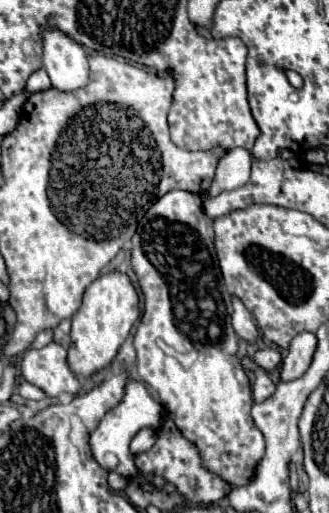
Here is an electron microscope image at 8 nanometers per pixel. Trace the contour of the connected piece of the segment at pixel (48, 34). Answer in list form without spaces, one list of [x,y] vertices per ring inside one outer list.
[[[59,28],[43,32],[43,68],[57,90],[77,90],[89,80],[87,54],[77,40],[65,36]]]

